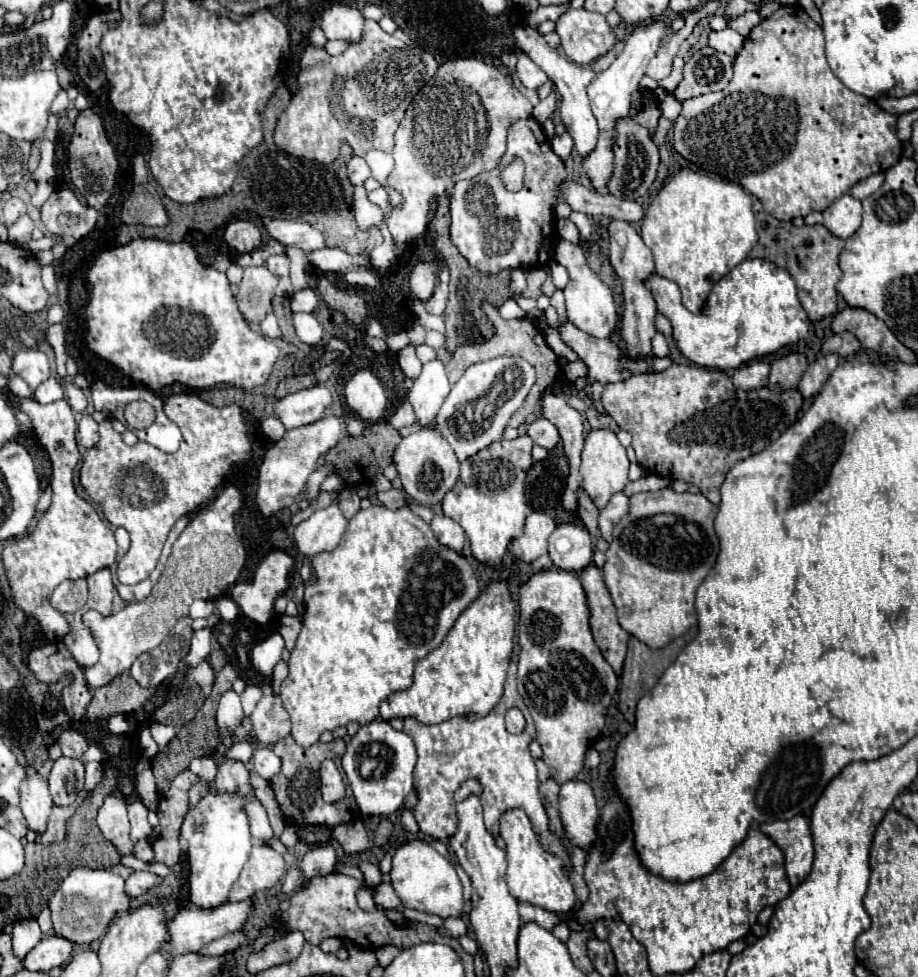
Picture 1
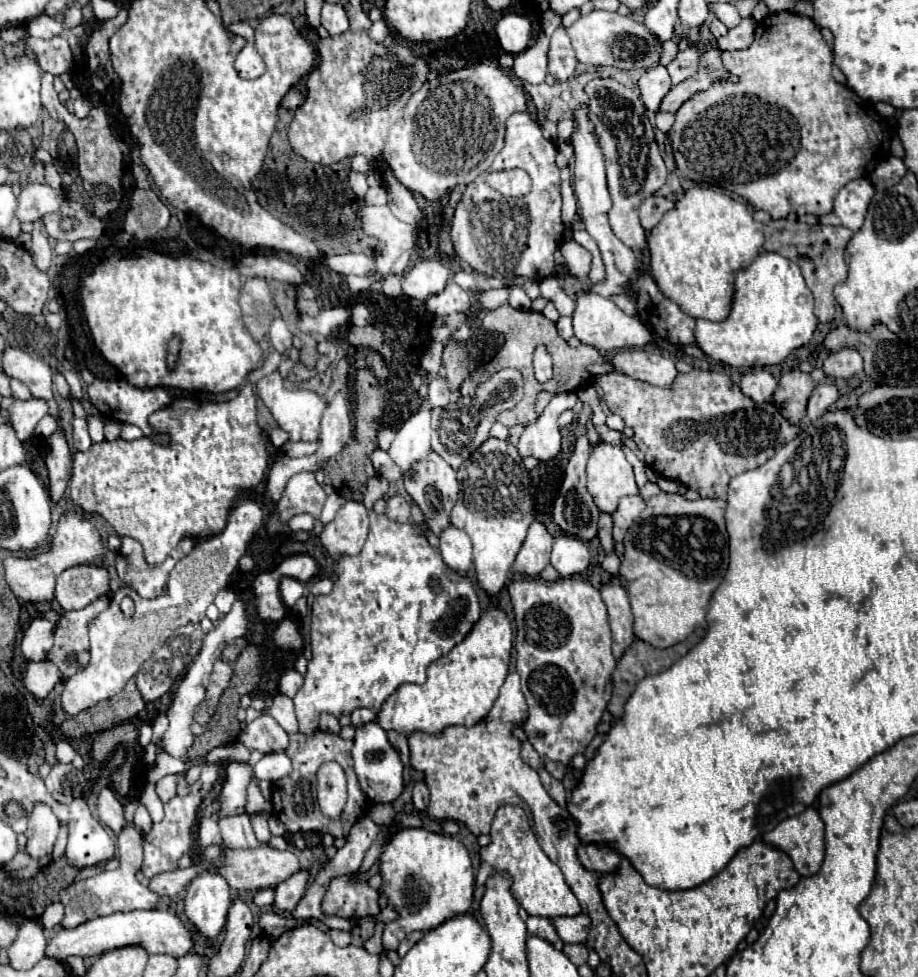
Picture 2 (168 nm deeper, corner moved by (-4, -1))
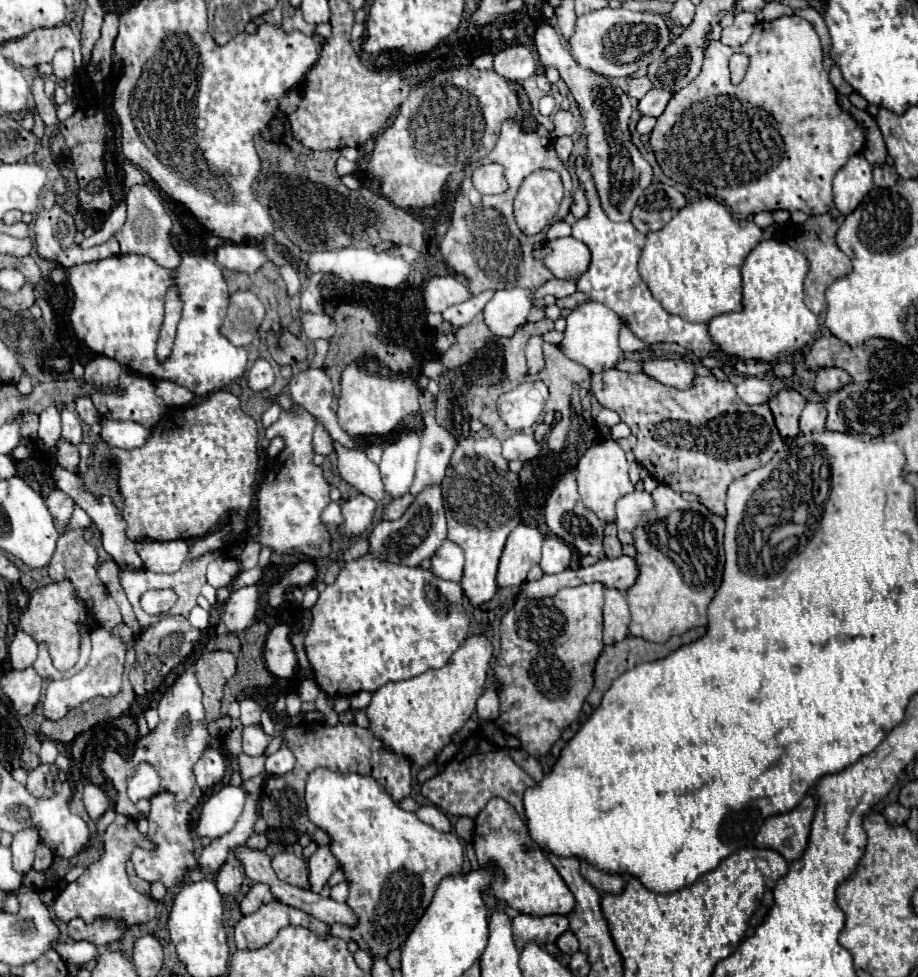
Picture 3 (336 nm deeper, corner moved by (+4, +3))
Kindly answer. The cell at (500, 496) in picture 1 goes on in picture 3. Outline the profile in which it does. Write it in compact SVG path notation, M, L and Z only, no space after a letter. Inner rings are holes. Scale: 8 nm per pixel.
M469 436L457 444L447 466L447 474L441 482L441 490L447 512L447 538L459 544L465 552L461 588L471 606L489 602L497 592L497 560L503 552L509 532L521 522L517 488L519 476L507 468L505 458L501 456L501 442L495 436Z

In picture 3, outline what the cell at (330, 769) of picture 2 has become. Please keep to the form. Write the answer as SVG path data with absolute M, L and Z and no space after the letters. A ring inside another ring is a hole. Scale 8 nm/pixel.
M317 768L309 774L305 788L305 804L309 820L331 836L331 854L337 858L345 880L349 884L347 904L357 914L357 924L331 924L331 936L345 942L355 940L361 950L373 958L385 958L391 950L399 948L409 932L415 928L417 920L429 906L433 892L441 876L457 874L463 870L463 844L451 832L439 832L433 826L421 822L415 812L399 808L391 794L369 774L341 774L329 768Z

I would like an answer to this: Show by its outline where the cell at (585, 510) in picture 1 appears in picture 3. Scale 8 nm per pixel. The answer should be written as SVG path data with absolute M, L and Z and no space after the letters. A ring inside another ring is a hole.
M605 524L605 540L603 540L603 548L607 558L619 558L621 552L621 542L617 538L617 526L615 524Z

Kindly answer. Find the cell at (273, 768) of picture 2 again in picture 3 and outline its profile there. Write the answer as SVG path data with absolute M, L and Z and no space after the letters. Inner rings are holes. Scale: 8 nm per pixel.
M281 746L275 754L271 754L265 762L265 770L273 776L281 776L287 774L291 768L295 766L295 756L287 746Z

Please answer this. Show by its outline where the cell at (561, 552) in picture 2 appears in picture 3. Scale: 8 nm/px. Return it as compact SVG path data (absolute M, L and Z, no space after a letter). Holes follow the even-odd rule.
M547 536L543 540L543 558L539 562L543 574L559 574L571 562L571 548L563 540L555 536Z

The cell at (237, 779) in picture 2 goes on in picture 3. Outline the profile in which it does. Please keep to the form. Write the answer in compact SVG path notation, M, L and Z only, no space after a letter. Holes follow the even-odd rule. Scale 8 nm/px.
M223 786L219 792L209 796L201 808L201 818L197 826L199 836L221 838L233 830L245 804L245 792L235 786Z

